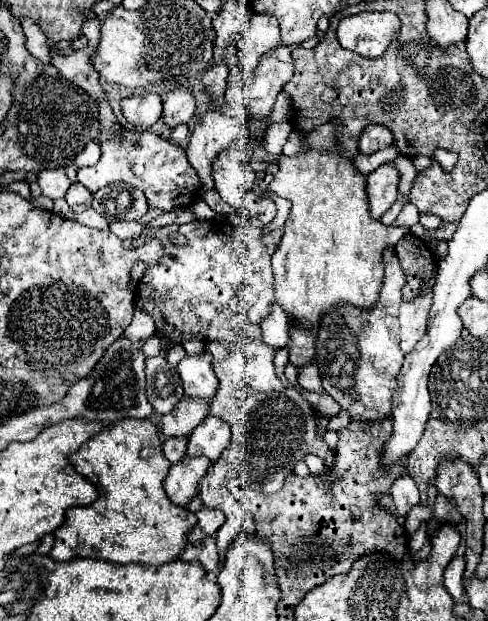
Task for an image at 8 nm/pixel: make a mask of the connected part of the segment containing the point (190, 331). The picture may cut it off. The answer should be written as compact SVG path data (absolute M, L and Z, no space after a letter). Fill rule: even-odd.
M242 211L242 223L233 225L229 221L191 221L185 225L167 225L161 229L153 229L151 233L161 239L165 247L165 257L161 259L161 265L151 267L145 271L141 281L137 283L135 291L135 305L149 313L155 319L157 331L165 343L163 351L169 353L171 347L183 345L185 341L217 341L223 347L235 345L241 347L245 357L253 363L253 381L247 381L249 387L261 393L271 393L285 389L281 379L275 373L273 367L273 357L275 357L275 347L265 345L261 337L261 321L269 315L271 303L273 303L273 271L271 271L271 255L279 245L267 245L263 237L269 233L265 227L257 227L249 221L250 215ZM171 233L181 233L187 239L187 245L173 245L169 241Z

